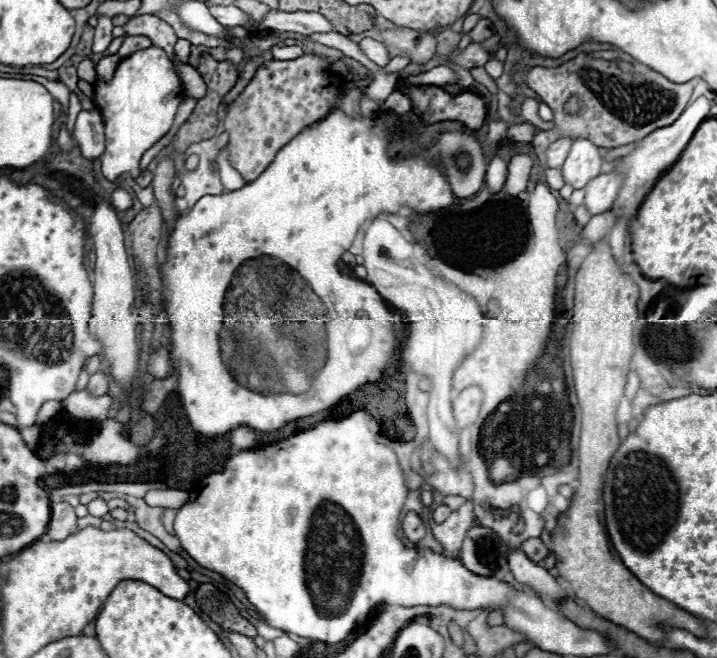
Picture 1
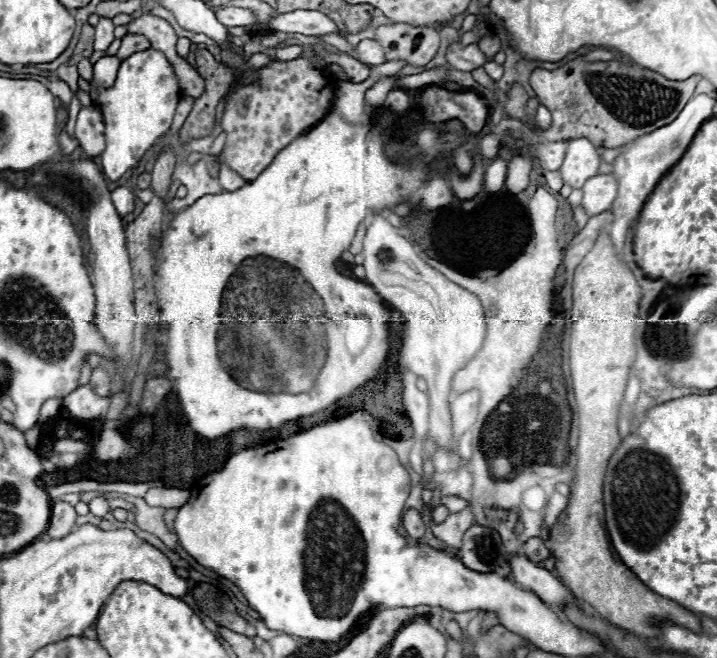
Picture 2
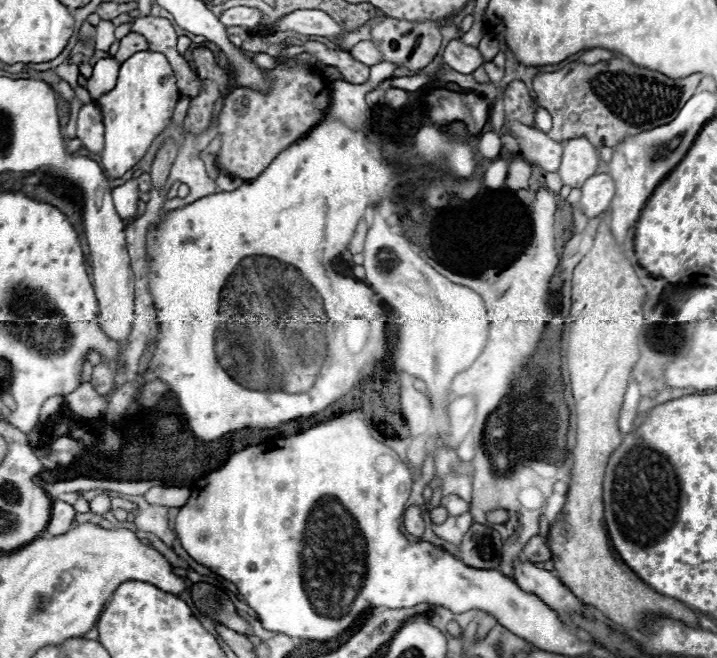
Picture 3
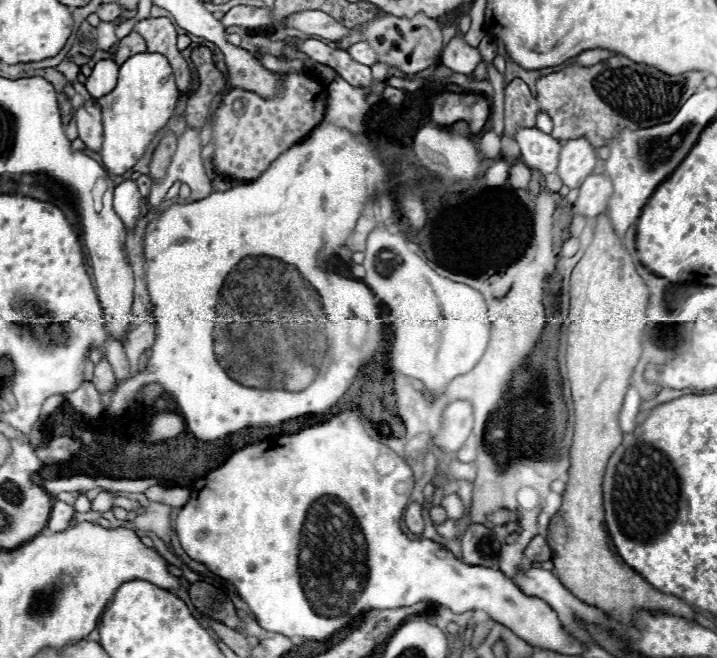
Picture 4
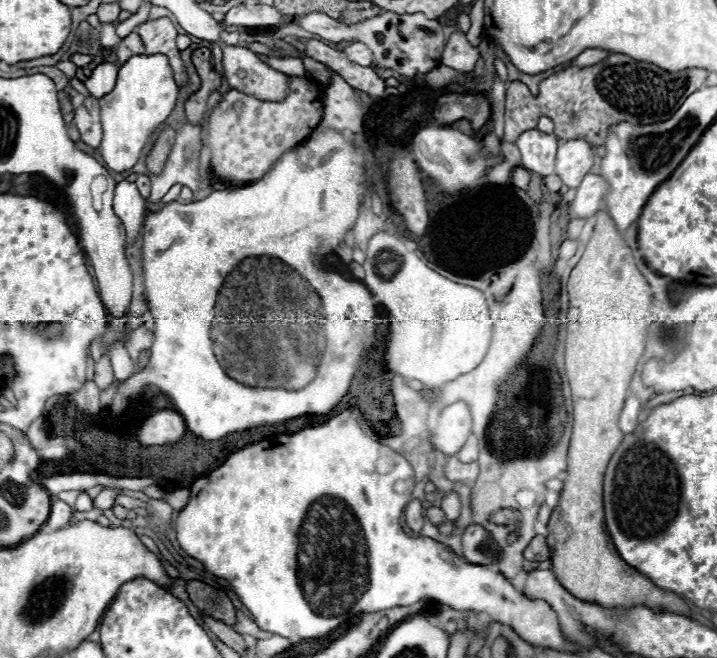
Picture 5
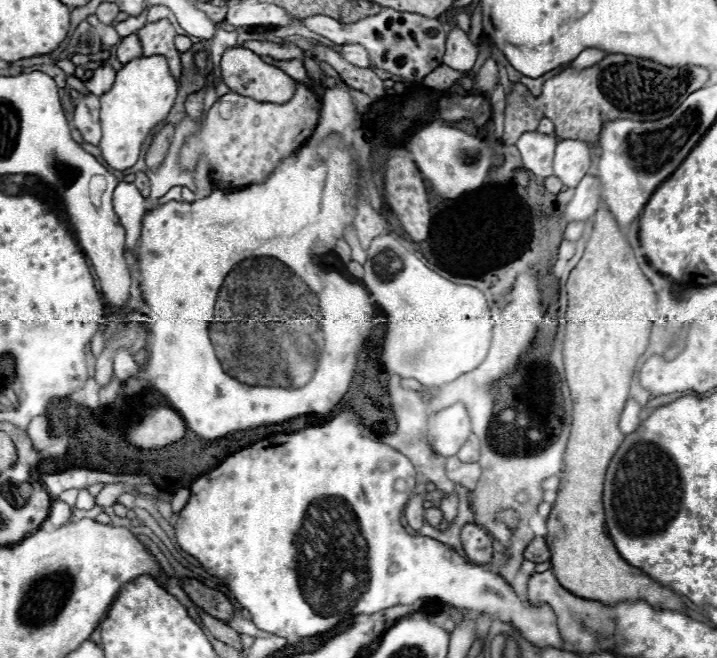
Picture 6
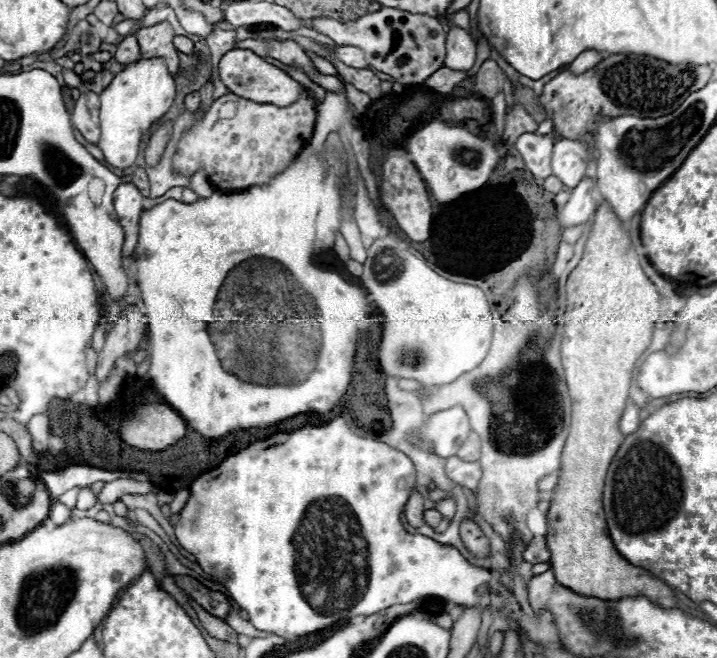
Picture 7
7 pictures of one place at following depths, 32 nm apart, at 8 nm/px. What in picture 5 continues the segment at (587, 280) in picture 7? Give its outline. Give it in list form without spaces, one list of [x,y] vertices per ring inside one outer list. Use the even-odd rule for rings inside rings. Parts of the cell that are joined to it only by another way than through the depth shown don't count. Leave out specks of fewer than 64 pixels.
[[[600,210],[596,214],[594,234],[586,246],[584,256],[580,258],[580,262],[570,274],[568,294],[570,294],[570,310],[566,316],[564,364],[566,364],[566,376],[568,376],[568,384],[570,384],[572,400],[574,400],[574,424],[572,424],[574,428],[572,428],[572,438],[570,438],[570,446],[566,454],[568,468],[566,468],[566,478],[562,484],[560,500],[548,520],[546,540],[552,550],[552,564],[554,564],[552,572],[556,574],[560,584],[568,588],[576,598],[592,600],[604,608],[648,604],[654,610],[670,610],[676,614],[690,616],[686,602],[678,594],[658,588],[644,574],[640,574],[636,568],[628,566],[620,558],[612,540],[608,538],[606,524],[602,522],[604,520],[602,480],[604,480],[608,460],[612,458],[612,452],[616,452],[616,448],[620,446],[620,440],[624,438],[624,434],[618,428],[618,416],[622,412],[634,368],[646,348],[646,334],[652,322],[652,302],[654,302],[650,284],[636,268],[634,256],[628,244],[624,242],[624,234],[614,226],[614,220],[610,218],[606,210]]]

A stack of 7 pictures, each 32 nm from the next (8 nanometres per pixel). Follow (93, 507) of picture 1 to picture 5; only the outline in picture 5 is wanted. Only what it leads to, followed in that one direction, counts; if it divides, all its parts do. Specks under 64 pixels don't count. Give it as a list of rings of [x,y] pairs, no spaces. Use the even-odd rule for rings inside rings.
[[[104,488],[96,498],[94,498],[94,506],[100,508],[100,510],[108,510],[114,506],[114,500],[116,496],[120,494],[122,490],[120,488]]]

